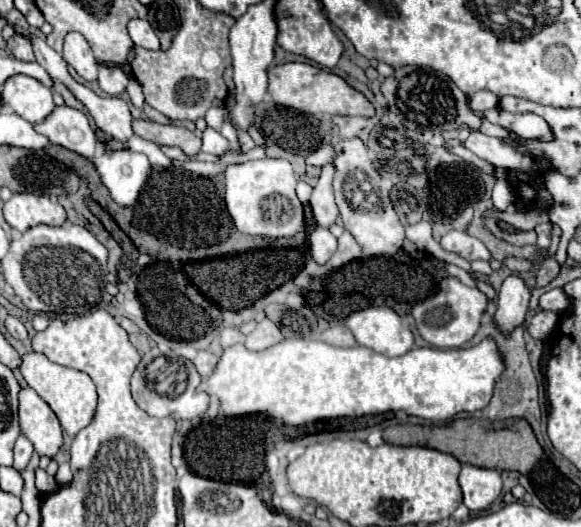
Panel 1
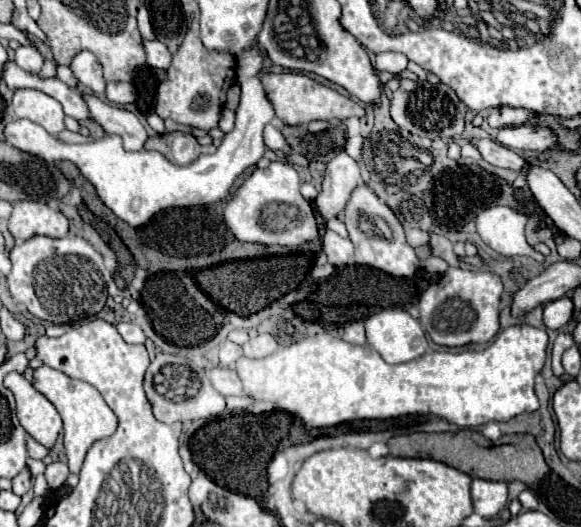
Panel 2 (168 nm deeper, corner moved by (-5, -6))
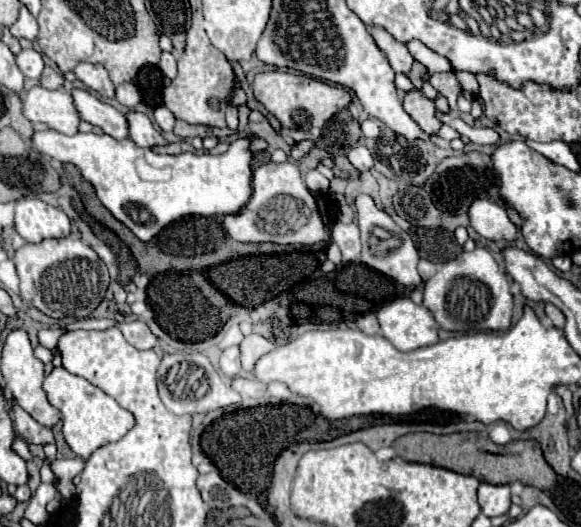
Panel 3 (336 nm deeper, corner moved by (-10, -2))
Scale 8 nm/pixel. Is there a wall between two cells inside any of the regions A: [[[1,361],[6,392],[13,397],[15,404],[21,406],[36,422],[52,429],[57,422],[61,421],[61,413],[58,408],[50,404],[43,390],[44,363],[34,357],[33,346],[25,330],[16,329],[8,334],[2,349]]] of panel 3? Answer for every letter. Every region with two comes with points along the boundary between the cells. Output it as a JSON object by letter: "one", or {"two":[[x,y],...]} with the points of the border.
{"A":"one"}

